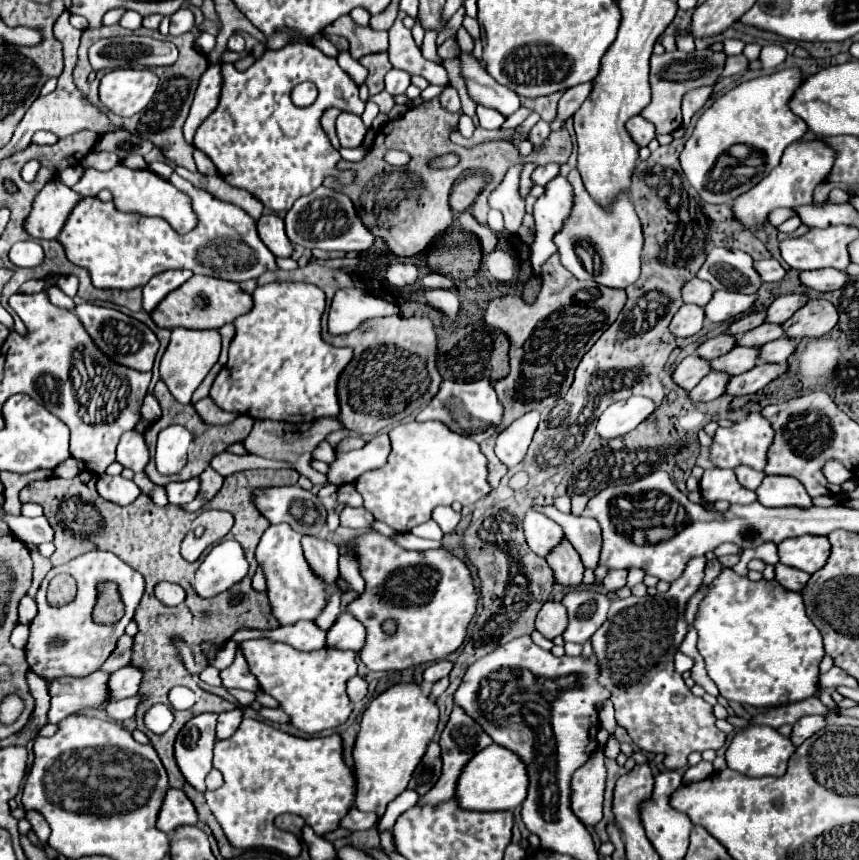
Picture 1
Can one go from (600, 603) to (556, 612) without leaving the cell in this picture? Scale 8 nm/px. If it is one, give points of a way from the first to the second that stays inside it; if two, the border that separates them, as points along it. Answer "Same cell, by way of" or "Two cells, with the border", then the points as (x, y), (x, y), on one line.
Two cells, with the border (562, 602), (564, 604), (564, 607), (566, 607), (567, 609), (567, 614), (569, 617), (567, 629), (566, 631), (564, 631), (564, 634), (562, 635)

